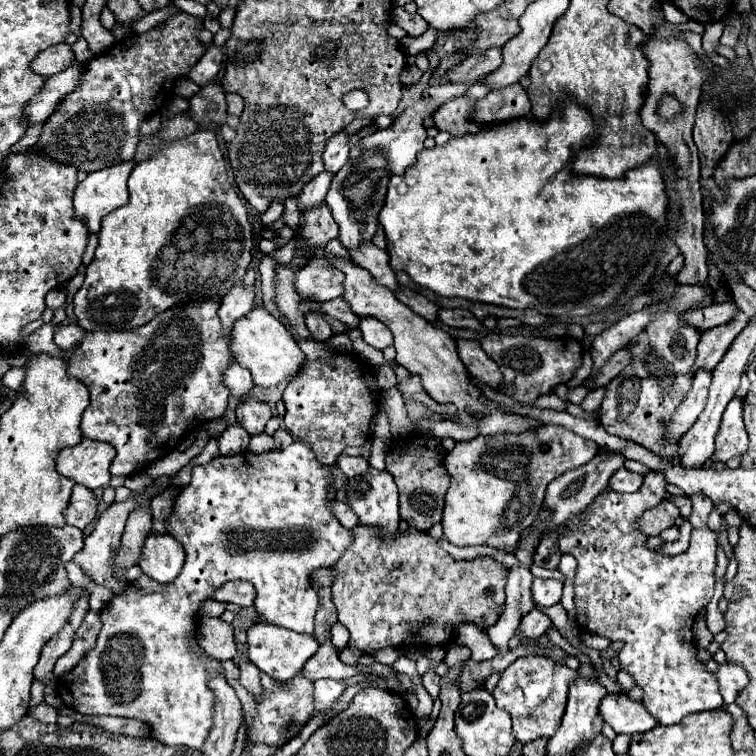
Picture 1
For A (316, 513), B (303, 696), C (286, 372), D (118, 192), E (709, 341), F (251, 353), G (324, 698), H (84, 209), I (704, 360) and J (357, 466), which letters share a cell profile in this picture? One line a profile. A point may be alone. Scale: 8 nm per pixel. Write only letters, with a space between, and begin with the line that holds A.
A
B
C F
D H
E I
G
J

